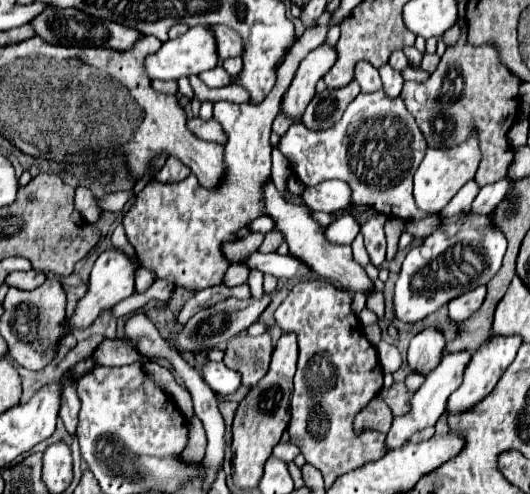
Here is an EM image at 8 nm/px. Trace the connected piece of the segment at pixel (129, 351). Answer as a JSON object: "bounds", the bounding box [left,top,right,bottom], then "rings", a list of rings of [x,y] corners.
{"bounds":[92,340,140,366],"rings":[[[102,340],[98,348],[92,352],[94,362],[106,364],[106,366],[122,366],[140,360],[138,348],[132,344],[132,340]]]}

